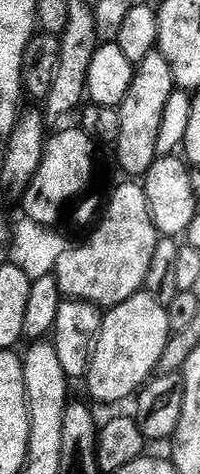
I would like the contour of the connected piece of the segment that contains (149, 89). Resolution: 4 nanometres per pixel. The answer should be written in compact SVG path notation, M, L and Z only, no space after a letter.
M158 49L149 52L135 68L133 85L125 93L125 101L117 109L119 112L119 132L113 144L115 155L119 158L119 167L127 177L146 176L157 158L157 132L161 129L161 116L165 113L165 104L177 90L175 78L168 62Z

